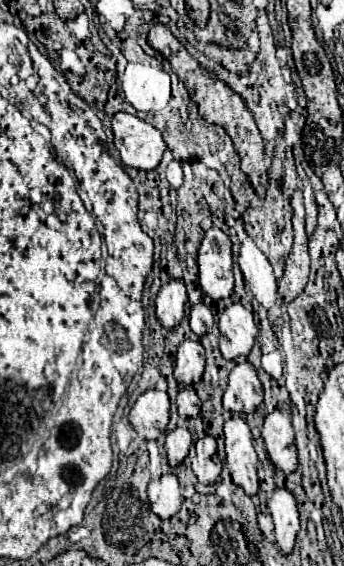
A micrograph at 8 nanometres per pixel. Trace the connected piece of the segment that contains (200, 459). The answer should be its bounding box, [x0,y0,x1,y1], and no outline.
[192,434,222,484]

